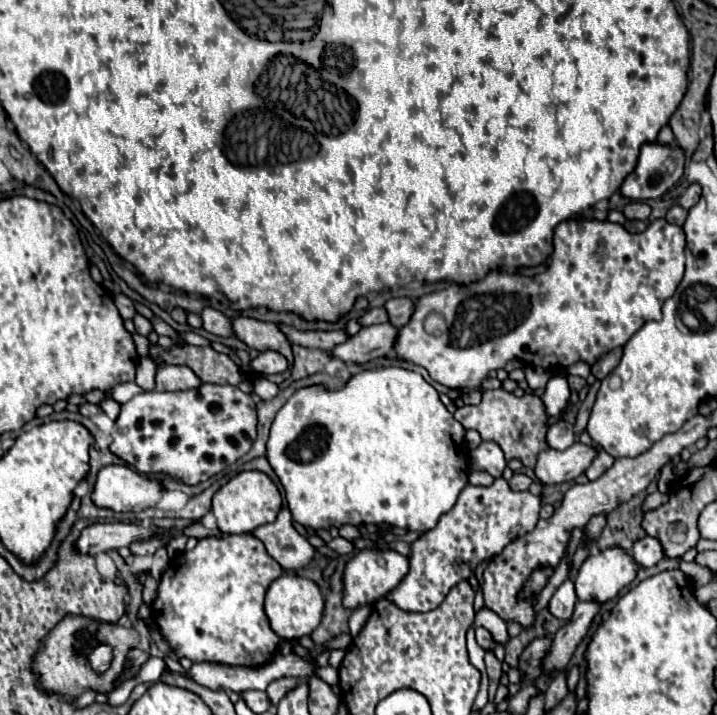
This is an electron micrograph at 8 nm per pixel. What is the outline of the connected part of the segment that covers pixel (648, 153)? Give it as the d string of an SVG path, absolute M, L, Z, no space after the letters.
M643 144L635 170L625 178L621 194L631 200L661 198L683 174L685 156L677 146Z

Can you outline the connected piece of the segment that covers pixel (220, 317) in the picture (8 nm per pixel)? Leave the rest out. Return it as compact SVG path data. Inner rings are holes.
M203 308L201 312L201 320L203 320L203 328L211 334L217 334L217 336L231 336L233 332L229 332L229 320L225 314L221 314L219 310L215 308Z

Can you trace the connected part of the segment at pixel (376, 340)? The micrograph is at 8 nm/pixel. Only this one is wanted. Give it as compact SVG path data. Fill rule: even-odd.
M387 324L363 326L355 336L349 336L345 342L337 344L331 350L331 356L343 362L365 364L373 358L389 356L393 348L393 336L397 336L397 328Z

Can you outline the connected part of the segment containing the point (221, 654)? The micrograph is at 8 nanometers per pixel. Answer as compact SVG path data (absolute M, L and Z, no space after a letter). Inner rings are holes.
M253 534L207 536L201 538L193 550L179 554L163 572L159 594L151 606L151 612L165 642L175 650L177 658L185 656L193 662L215 662L229 666L259 666L273 658L281 642L281 638L269 628L269 620L263 610L265 592L281 574L283 568L265 552L265 546Z

